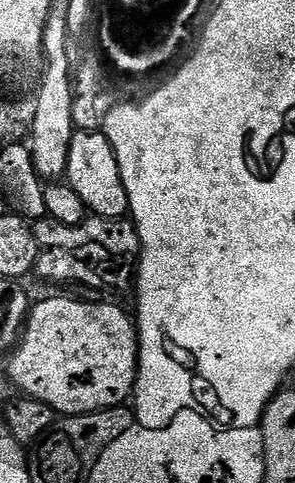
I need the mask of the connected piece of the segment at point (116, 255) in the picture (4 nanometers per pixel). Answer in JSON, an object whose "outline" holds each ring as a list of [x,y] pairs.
{"outline":[[[41,217],[38,223],[32,224],[33,232],[35,233],[35,241],[41,250],[37,254],[37,265],[35,268],[36,278],[46,279],[49,283],[82,283],[85,287],[90,287],[93,291],[129,291],[132,292],[135,287],[135,280],[137,278],[137,265],[141,262],[141,241],[136,227],[128,218],[123,219],[99,219],[96,217],[87,217],[79,225],[72,227],[71,225],[59,225],[59,221],[50,219],[48,217]]]}

